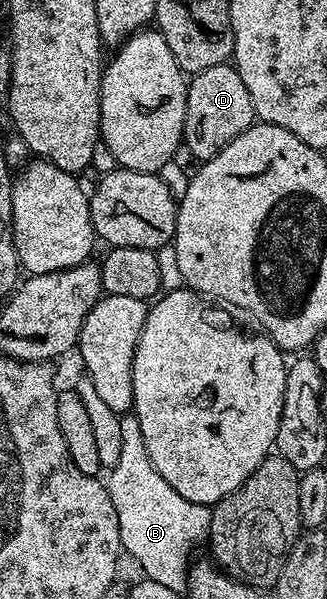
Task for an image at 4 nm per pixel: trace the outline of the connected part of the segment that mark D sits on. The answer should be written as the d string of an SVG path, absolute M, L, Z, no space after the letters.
M229 63L211 65L211 69L203 69L188 80L188 85L183 147L184 150L189 150L197 161L204 161L215 157L219 149L231 145L231 141L235 141L239 133L253 126L255 116L251 93L247 93L247 85L243 85L243 77L239 77L237 68Z

